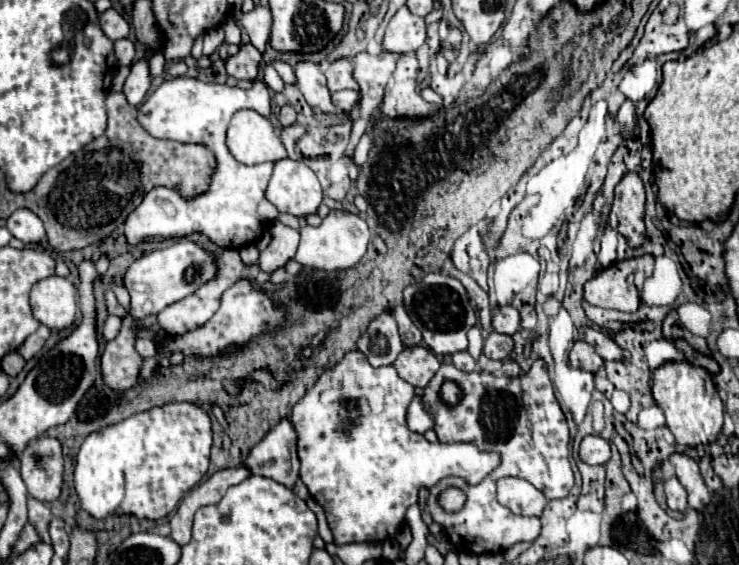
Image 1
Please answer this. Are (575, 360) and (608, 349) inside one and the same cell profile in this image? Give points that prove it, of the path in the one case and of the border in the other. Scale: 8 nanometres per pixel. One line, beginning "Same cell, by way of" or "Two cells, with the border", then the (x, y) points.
Two cells, with the border (582, 340), (591, 344), (596, 354), (605, 361)

